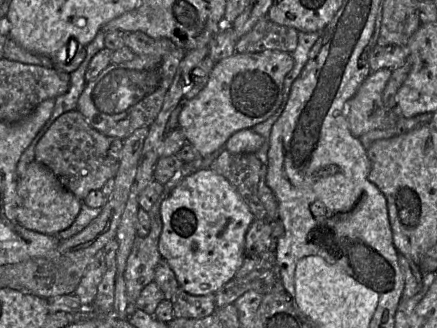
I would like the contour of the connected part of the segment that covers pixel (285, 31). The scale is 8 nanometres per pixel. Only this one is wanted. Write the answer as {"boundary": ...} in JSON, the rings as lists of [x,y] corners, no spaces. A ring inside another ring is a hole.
{"boundary":[[[268,16],[262,17],[254,27],[238,39],[235,51],[255,53],[279,50],[292,54],[298,45],[299,31],[274,23]]]}

